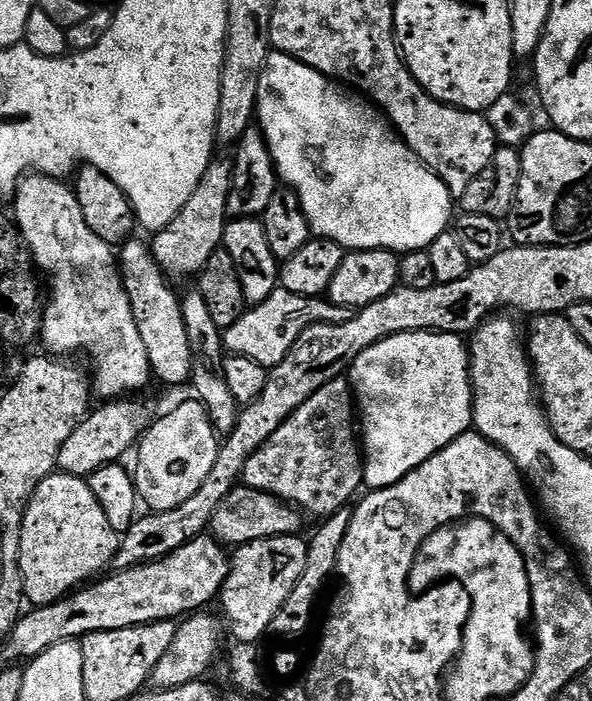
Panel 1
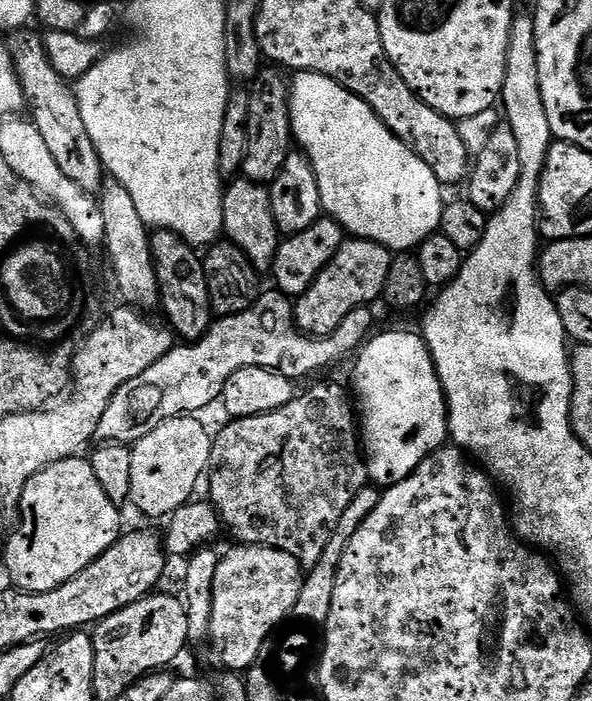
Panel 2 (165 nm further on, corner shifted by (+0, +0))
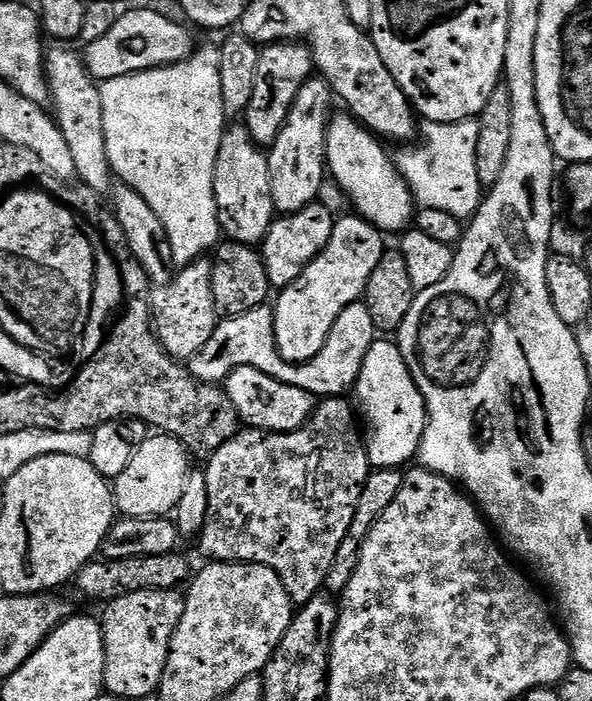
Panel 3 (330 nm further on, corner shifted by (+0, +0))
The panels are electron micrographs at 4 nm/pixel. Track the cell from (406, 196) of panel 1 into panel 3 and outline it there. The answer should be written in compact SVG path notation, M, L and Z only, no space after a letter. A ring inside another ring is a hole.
M333 115L328 121L328 170L331 179L344 192L347 203L356 207L353 208L355 215L370 221L385 234L403 233L413 223L418 211L411 186L404 181L395 159L391 155L388 157L384 149L387 147L355 116L343 115Z

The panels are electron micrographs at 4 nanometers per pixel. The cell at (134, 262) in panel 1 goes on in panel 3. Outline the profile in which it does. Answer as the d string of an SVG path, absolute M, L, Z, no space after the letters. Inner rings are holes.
M52 46L47 49L44 69L48 72L48 89L52 91L51 107L56 107L54 119L70 146L74 170L79 183L108 194L114 188L114 173L106 155L106 126L102 126L102 94L100 84L86 70L84 57L72 46ZM56 47L56 48L52 48Z

